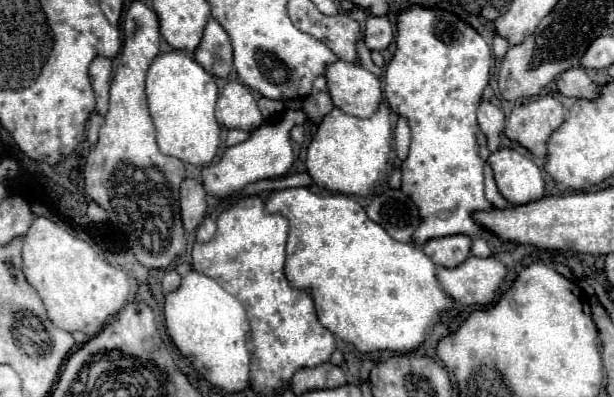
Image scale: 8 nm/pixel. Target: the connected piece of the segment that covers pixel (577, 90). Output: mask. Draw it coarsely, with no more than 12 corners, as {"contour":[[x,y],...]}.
{"contour":[[571,67],[557,79],[565,97],[595,99],[597,85],[585,69]]}

